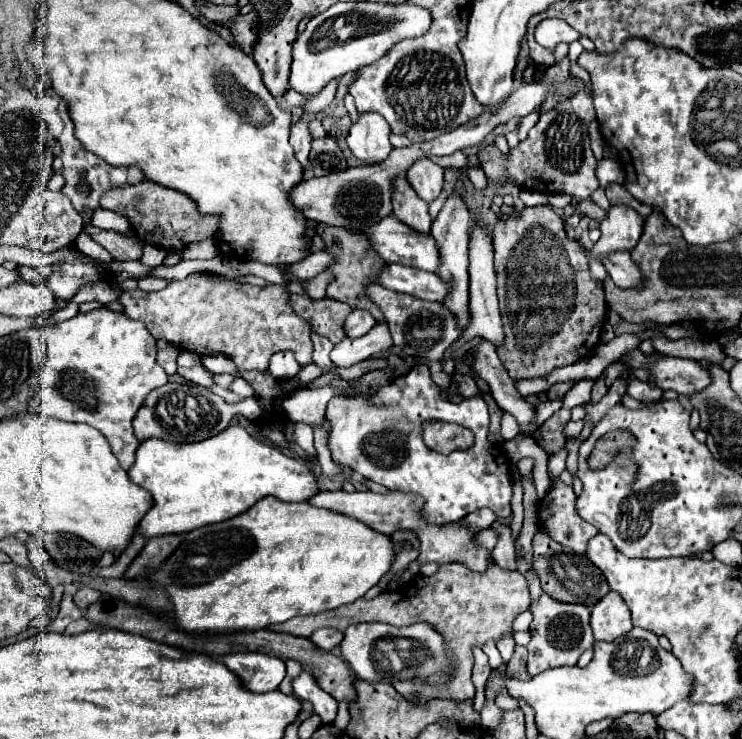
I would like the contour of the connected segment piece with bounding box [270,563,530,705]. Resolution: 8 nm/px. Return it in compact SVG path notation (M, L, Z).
M450 563L450 565L442 565L440 571L432 577L418 575L412 583L408 583L402 589L384 591L374 599L362 597L346 607L338 607L322 615L294 617L288 623L272 625L270 629L280 631L280 633L290 633L296 637L308 637L312 635L312 631L320 627L334 627L344 633L350 625L362 623L362 621L380 621L380 623L388 623L394 627L404 627L404 625L412 625L418 621L426 621L444 635L448 651L456 655L458 659L454 679L450 685L441 687L430 687L424 682L396 681L394 688L404 699L412 701L414 705L424 705L432 699L448 699L454 703L462 703L474 697L472 649L484 647L488 641L500 641L502 637L512 637L514 619L520 613L524 613L528 607L530 607L530 593L528 593L528 583L522 573L506 571L494 563L490 571L484 571L482 575L478 575L476 571L470 571L468 567L462 567L460 563Z

